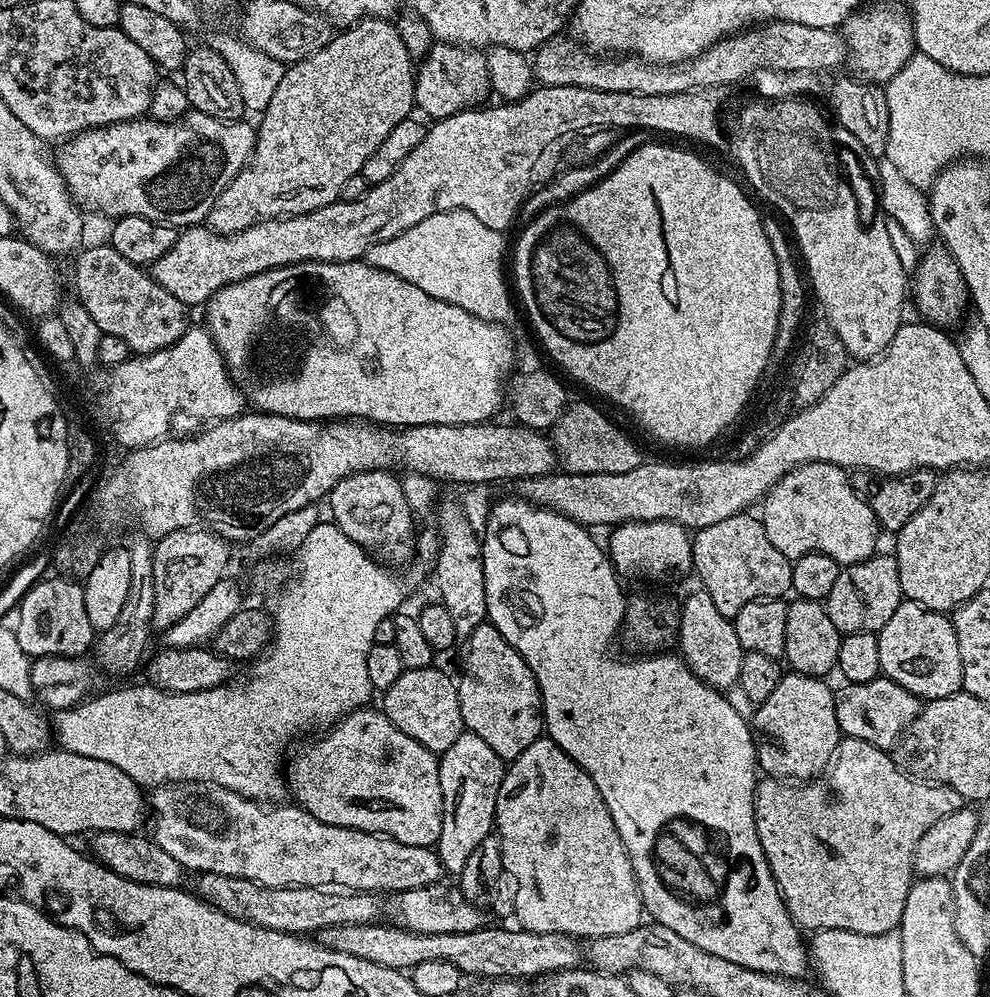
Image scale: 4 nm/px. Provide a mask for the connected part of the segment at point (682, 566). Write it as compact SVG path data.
M655 520L646 523L628 521L624 524L615 525L611 532L610 544L607 544L606 548L614 569L623 577L660 578L670 574L682 574L686 571L689 573L693 569L691 535L687 529L678 523L669 520Z

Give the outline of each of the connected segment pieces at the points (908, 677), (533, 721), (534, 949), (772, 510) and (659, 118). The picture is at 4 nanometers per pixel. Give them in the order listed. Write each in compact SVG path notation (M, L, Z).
M903 599L890 622L882 626L876 641L881 673L898 682L898 686L910 690L910 694L919 696L921 701L946 698L963 689L962 654L958 654L958 638L951 619L945 613Z
M491 622L478 626L463 644L464 669L458 675L458 698L464 727L478 734L478 738L482 738L501 760L511 762L530 746L530 742L541 739L544 732L544 713L536 675L530 666L526 666L522 654L502 638Z
M377 922L374 924L359 924L358 926L330 926L329 928L323 928L318 933L318 943L321 948L329 948L335 952L341 952L342 954L350 954L350 958L362 958L362 962L374 962L374 966L386 966L387 969L398 969L406 972L411 970L414 966L421 962L430 962L431 959L437 959L442 962L451 962L454 966L459 968L463 975L468 974L480 974L483 978L499 978L502 976L508 976L512 979L526 980L526 977L538 978L542 975L548 975L551 972L560 972L562 969L570 969L577 967L582 960L582 950L577 946L579 944L575 937L568 935L562 935L560 932L551 932L550 934L542 934L540 932L530 932L521 928L514 928L514 930L508 930L506 928L491 928L491 926L485 926L478 931L467 931L466 934L418 934L417 932L411 932L408 929L404 929L396 924L384 924L385 922Z
M810 462L790 470L770 489L762 501L762 507L766 538L770 538L770 542L774 542L774 546L778 546L778 550L782 550L782 554L791 561L811 552L821 552L830 554L834 562L843 566L857 564L877 555L876 539L882 536L882 529L874 510L870 510L867 499L857 492L849 473L838 466L826 462Z
M536 86L522 100L500 102L497 103L497 108L488 108L489 106L468 108L465 112L459 112L435 121L431 125L432 128L429 127L425 131L422 142L418 142L418 146L410 152L406 162L402 162L402 166L398 166L398 170L394 170L394 174L390 174L390 178L386 178L386 182L371 185L368 191L362 194L362 198L357 200L339 199L334 204L327 204L301 216L285 216L278 220L264 220L260 224L255 224L253 228L246 229L245 232L236 232L233 236L219 236L207 226L185 228L177 235L174 246L170 250L166 250L166 254L162 254L162 258L158 258L152 263L150 274L158 282L158 286L162 286L162 290L170 290L170 294L174 294L174 298L178 298L178 302L182 302L185 306L193 306L192 304L204 306L218 290L242 282L254 274L262 274L266 270L274 270L287 264L301 264L307 260L337 264L338 262L350 262L367 257L370 246L378 246L378 242L386 242L390 238L410 230L410 226L418 226L418 222L422 222L422 218L430 218L430 214L449 212L450 210L466 210L470 214L474 214L474 218L478 218L478 222L490 226L490 230L507 233L508 227L514 222L517 223L520 207L524 205L524 199L528 197L530 185L533 183L533 181L531 182L532 171L535 170L540 155L555 140L560 140L563 136L570 135L571 132L584 132L587 128L620 128L616 130L641 130L640 128L645 128L648 132L665 132L668 136L685 136L688 140L697 140L700 144L709 144L712 148L720 148L724 144L724 136L720 133L720 95L722 92L718 88L698 88L694 92L683 92L682 94L642 94L641 92L603 92L602 90L590 90L586 86Z

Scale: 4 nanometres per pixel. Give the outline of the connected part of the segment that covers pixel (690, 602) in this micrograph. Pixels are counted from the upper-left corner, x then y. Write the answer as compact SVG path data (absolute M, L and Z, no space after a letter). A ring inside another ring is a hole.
M702 590L695 591L688 597L683 597L680 606L678 652L688 669L702 678L702 682L712 688L727 690L740 682L745 650L742 642L738 642L738 634L734 634L731 619L719 612L718 606L714 606L710 599L710 594Z

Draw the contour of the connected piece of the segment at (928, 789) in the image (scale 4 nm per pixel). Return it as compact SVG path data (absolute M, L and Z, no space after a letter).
M844 736L823 778L807 782L761 779L754 792L754 822L758 842L762 842L762 854L766 854L784 905L801 929L886 934L899 929L906 894L914 879L912 859L918 838L934 822L946 818L946 814L954 814L954 810L965 804L958 790L909 776L897 768L885 749L870 746L862 738Z

